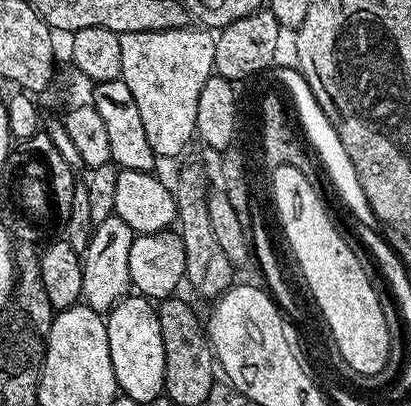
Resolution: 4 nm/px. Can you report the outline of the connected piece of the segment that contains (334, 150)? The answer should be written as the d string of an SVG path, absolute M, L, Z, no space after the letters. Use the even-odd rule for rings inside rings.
M293 74L288 80L288 92L292 95L292 100L296 103L296 116L300 119L299 127L302 129L302 136L305 141L310 145L312 143L311 151L314 153L316 151L316 156L318 159L324 163L324 168L328 171L328 180L330 183L336 187L336 192L340 195L340 200L342 203L348 207L348 212L357 220L359 227L361 229L375 229L377 227L378 221L374 210L370 206L370 202L366 202L366 190L362 190L362 182L358 182L358 174L354 170L354 162L350 162L350 154L346 154L346 146L342 146L342 138L338 138L336 133L336 127L330 123L326 118L326 114L322 110L322 106L318 106L318 102L314 98L314 94L310 90L310 86L304 81L304 77L299 74Z

